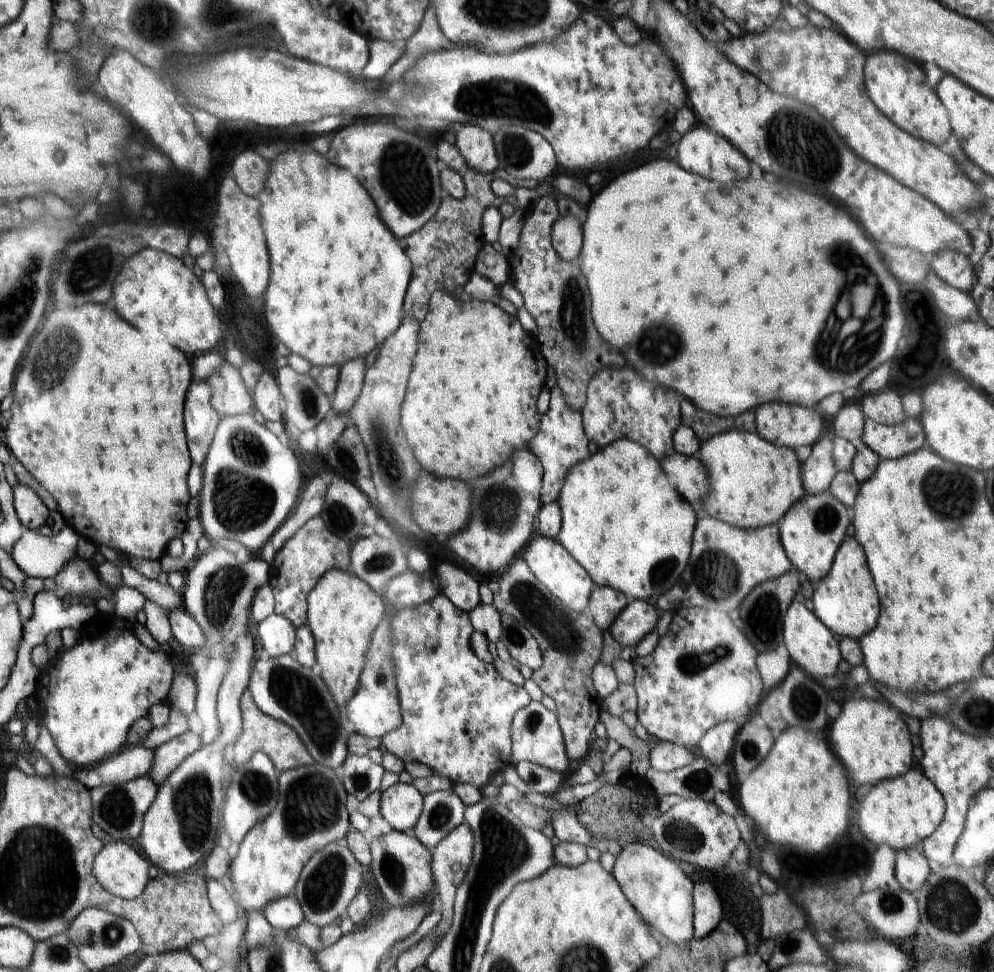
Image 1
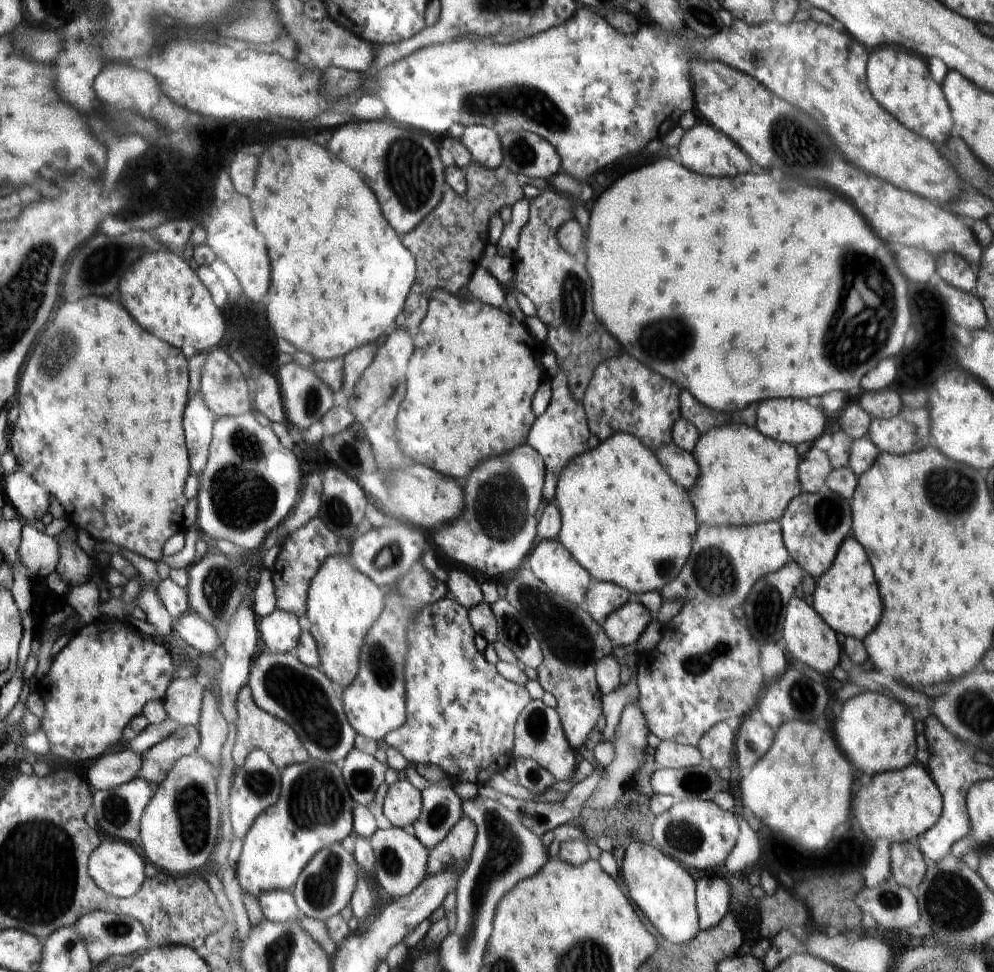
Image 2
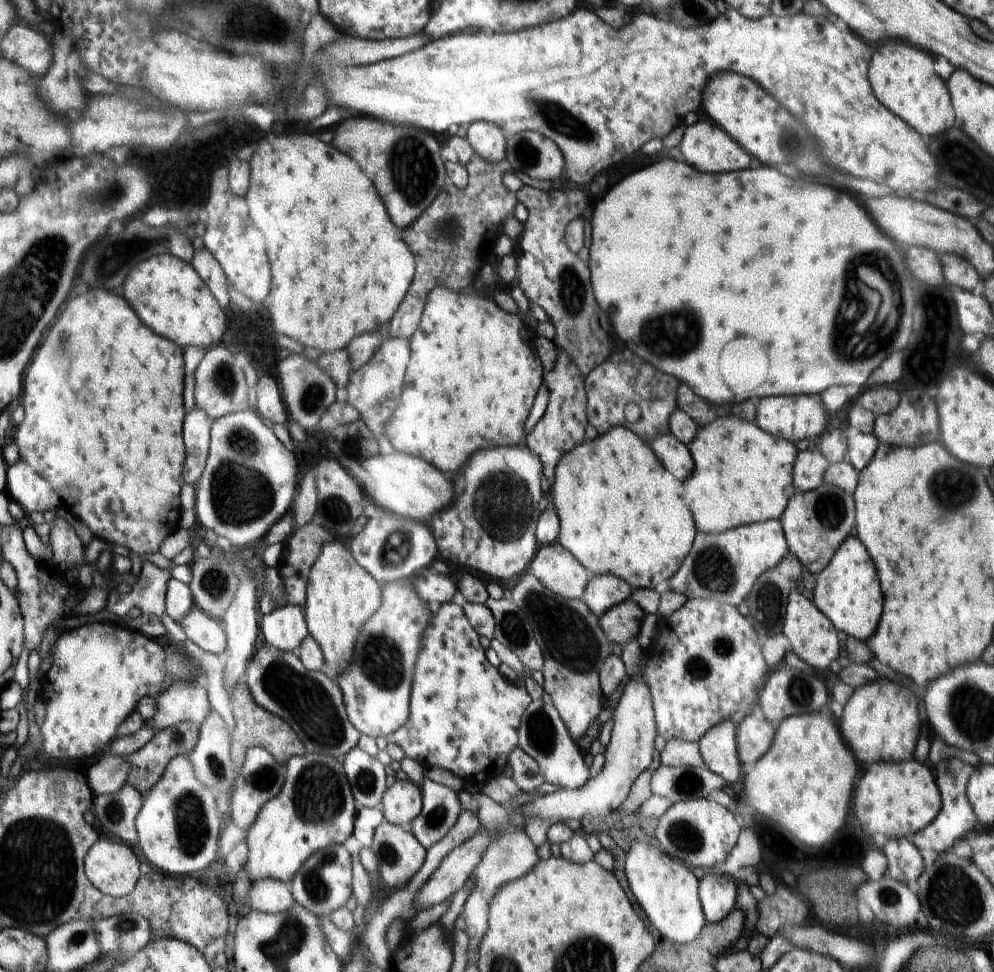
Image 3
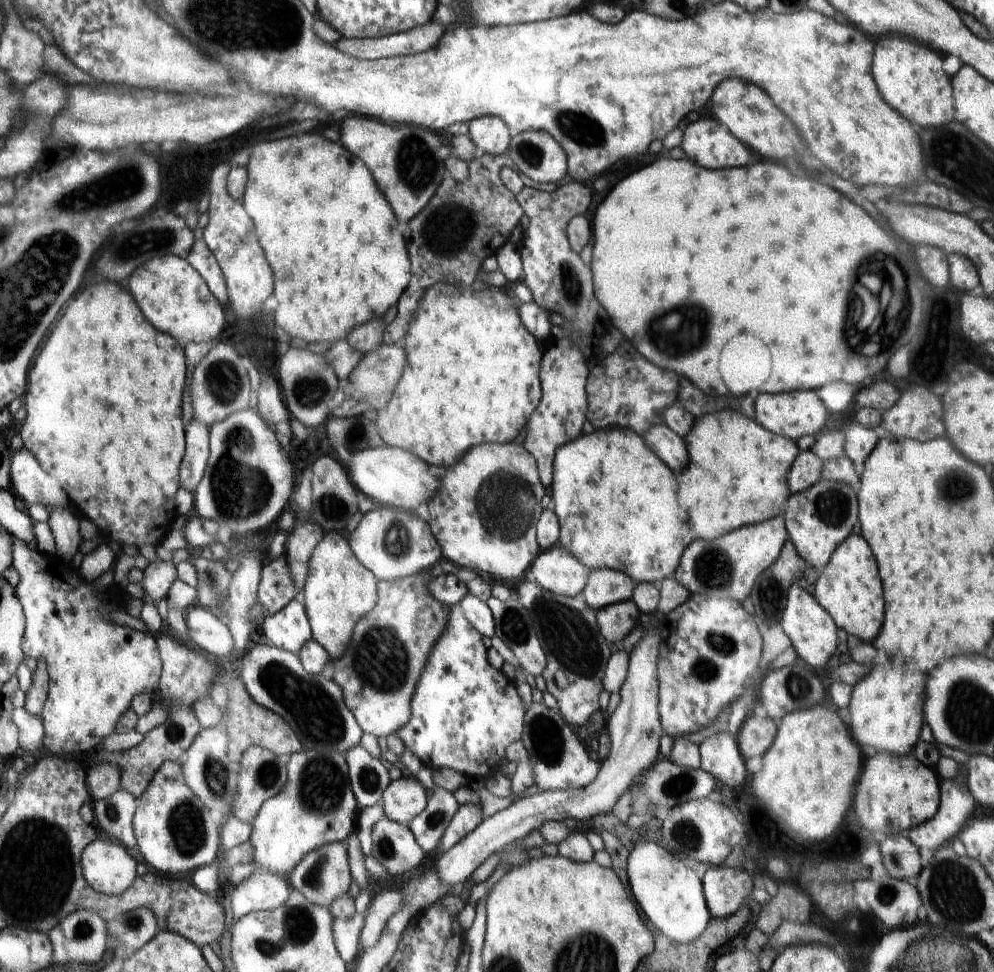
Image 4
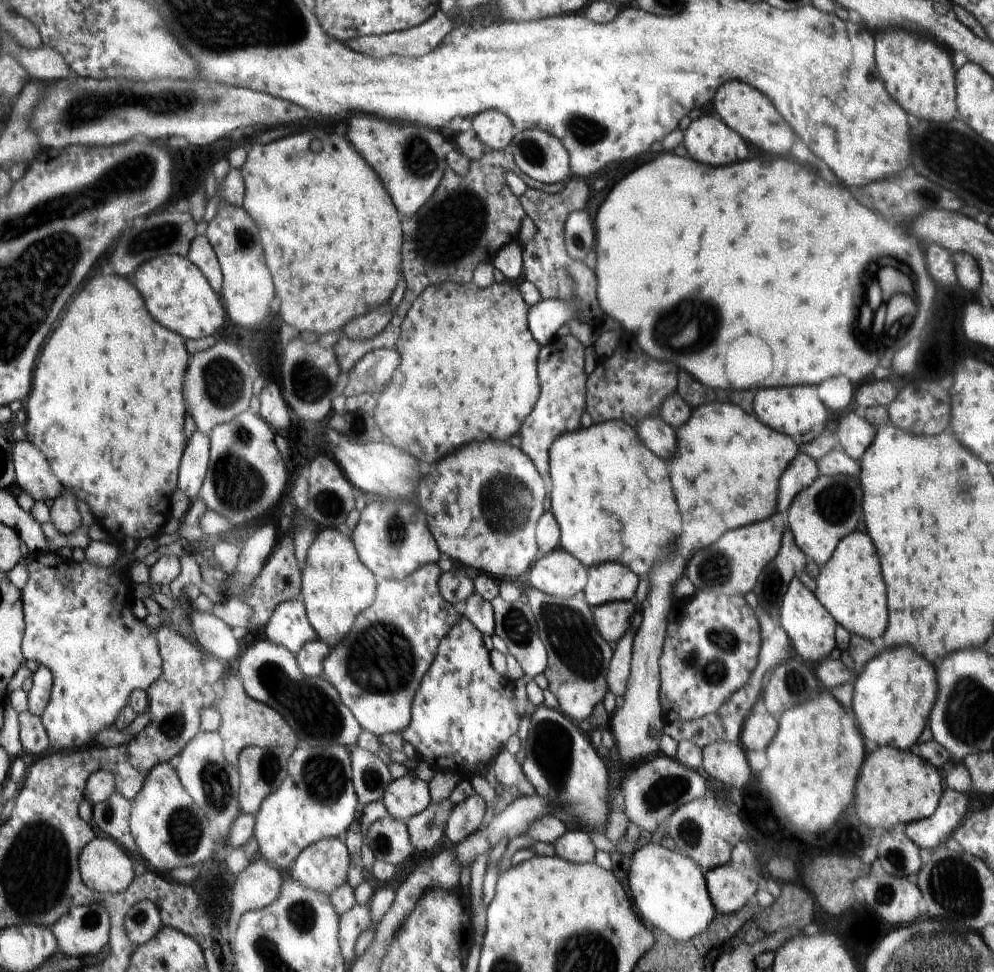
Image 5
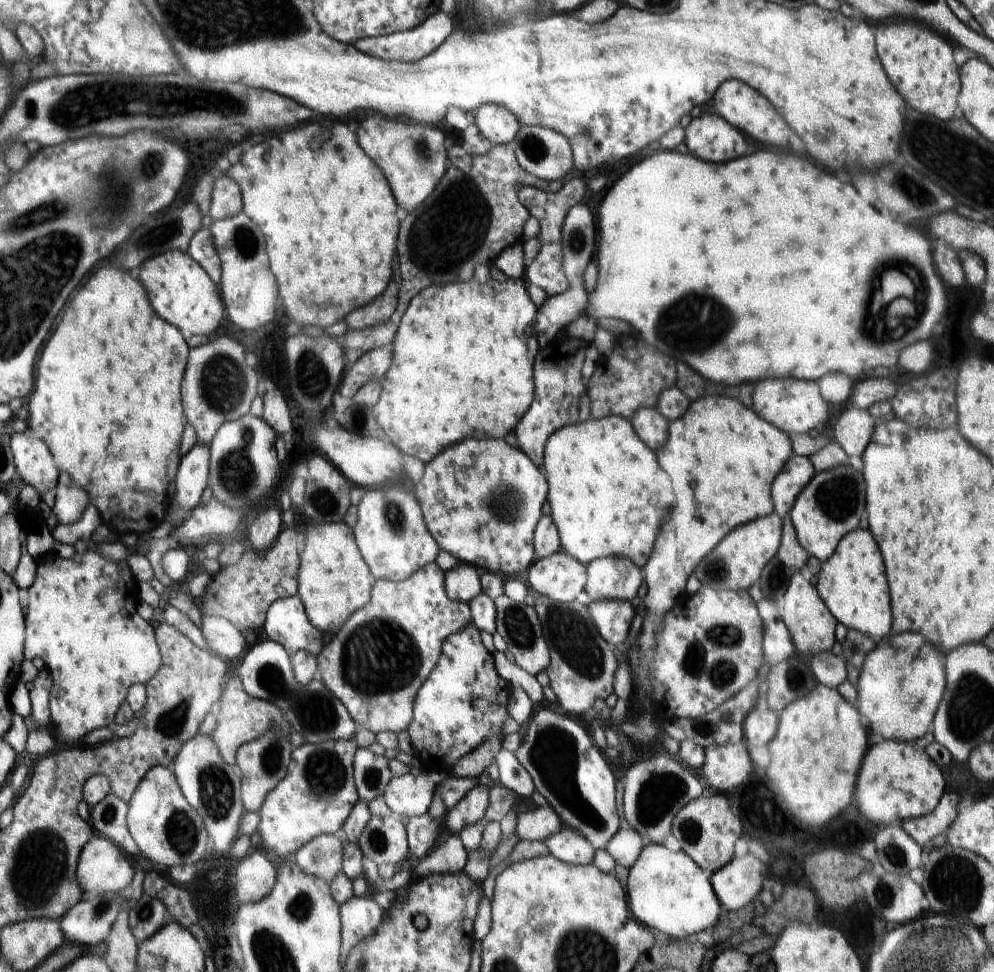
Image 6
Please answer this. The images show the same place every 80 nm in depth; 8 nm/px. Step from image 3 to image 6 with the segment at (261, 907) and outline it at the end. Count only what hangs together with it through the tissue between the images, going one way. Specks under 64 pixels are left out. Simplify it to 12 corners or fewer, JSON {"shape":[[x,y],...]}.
{"shape":[[261,849],[236,866],[240,904],[272,892],[276,869]]}

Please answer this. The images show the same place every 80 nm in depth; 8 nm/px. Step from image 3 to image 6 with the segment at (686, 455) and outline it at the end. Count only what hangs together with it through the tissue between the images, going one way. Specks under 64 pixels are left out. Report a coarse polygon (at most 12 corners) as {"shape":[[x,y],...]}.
{"shape":[[642,408],[633,417],[648,448],[664,448],[670,422],[657,408]]}

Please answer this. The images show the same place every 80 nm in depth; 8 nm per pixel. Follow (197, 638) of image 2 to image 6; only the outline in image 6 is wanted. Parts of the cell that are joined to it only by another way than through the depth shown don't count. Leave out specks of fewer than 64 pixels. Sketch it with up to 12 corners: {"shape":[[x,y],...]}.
{"shape":[[202,615],[211,652],[230,662],[246,648],[239,629],[220,616]]}

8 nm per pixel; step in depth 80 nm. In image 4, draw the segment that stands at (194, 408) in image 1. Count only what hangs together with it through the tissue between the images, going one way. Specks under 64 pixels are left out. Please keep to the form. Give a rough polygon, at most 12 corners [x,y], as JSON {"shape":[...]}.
{"shape":[[193,416],[181,480],[194,494],[209,459],[209,428]]}

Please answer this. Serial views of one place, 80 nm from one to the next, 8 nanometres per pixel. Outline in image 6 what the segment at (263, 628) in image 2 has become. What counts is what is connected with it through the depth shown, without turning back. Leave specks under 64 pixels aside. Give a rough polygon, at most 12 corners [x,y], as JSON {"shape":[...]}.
{"shape":[[298,594],[276,600],[263,625],[288,654],[323,650]]}

